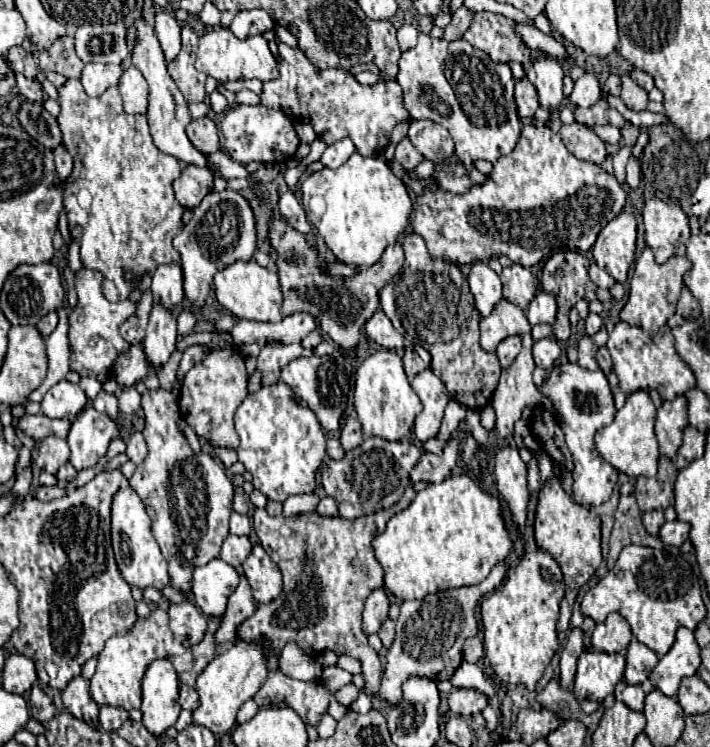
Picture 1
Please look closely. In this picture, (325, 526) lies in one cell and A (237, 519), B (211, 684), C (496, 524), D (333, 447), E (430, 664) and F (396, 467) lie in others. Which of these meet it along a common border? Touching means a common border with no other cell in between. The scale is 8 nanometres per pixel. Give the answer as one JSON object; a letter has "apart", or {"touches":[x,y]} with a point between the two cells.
{"A":{"touches":[250,522]},"B":{"touches":[257,637]},"C":{"touches":[383,532]},"D":"apart","E":{"touches":[382,675]},"F":{"touches":[376,511]}}

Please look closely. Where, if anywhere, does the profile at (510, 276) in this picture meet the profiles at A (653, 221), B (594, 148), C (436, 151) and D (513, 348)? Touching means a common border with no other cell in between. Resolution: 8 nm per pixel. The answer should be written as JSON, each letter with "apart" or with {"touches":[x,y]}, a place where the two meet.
{"A":"apart","B":"apart","C":"apart","D":"apart"}

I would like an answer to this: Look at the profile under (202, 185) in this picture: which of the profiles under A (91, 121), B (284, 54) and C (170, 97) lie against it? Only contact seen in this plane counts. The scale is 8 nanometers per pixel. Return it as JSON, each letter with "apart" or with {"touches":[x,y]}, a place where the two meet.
{"A":{"touches":[173,190]},"B":"apart","C":{"touches":[196,164]}}

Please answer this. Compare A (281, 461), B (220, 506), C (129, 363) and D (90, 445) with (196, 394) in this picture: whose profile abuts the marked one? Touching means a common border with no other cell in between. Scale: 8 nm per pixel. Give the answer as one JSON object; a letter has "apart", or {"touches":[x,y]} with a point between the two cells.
{"A":{"touches":[233,421]},"B":{"touches":[178,407]},"C":"apart","D":"apart"}

